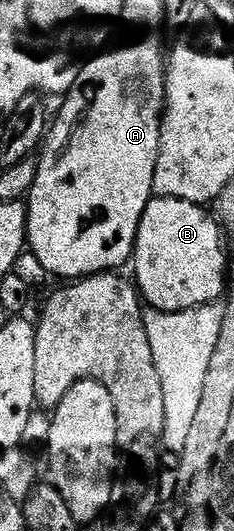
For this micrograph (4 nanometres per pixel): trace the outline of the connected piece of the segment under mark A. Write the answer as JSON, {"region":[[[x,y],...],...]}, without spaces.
{"region":[[[140,39],[137,43],[124,43],[121,47],[112,47],[109,51],[101,50],[93,54],[81,66],[80,76],[76,84],[63,96],[64,104],[60,107],[60,116],[47,128],[46,138],[42,143],[36,164],[38,177],[34,177],[34,185],[27,197],[28,205],[28,241],[27,246],[42,265],[46,265],[49,276],[56,275],[60,281],[79,281],[90,275],[102,275],[115,272],[124,262],[133,258],[136,249],[136,234],[142,221],[142,213],[149,199],[153,198],[152,182],[156,172],[156,162],[160,156],[160,125],[166,110],[166,58],[164,47],[156,39]]]}

